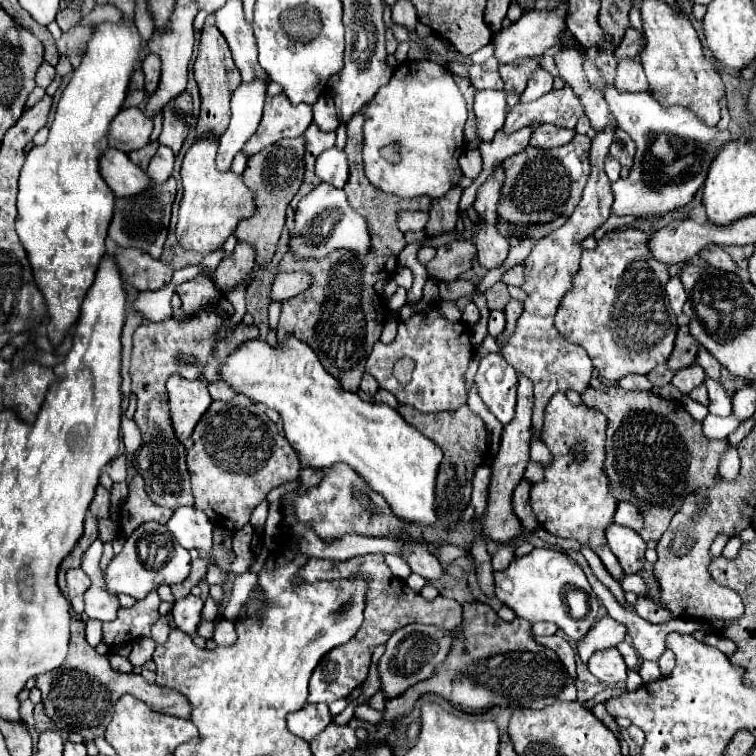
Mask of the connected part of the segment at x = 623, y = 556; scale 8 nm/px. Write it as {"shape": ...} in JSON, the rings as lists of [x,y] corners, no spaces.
{"shape":[[[610,523],[606,527],[606,541],[610,551],[618,557],[624,573],[628,575],[638,573],[644,567],[646,543],[640,539],[640,535],[634,529]]]}

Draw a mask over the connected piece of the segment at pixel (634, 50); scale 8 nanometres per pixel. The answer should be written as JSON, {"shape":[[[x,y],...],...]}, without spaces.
{"shape":[[[630,27],[630,29],[626,29],[622,41],[616,45],[614,57],[618,57],[618,59],[634,59],[638,55],[638,51],[640,51],[640,45],[642,45],[640,33]]]}

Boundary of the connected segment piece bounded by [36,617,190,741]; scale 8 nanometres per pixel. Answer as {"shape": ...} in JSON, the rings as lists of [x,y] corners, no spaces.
{"shape":[[[78,617],[72,619],[72,637],[70,637],[70,651],[68,651],[68,663],[58,669],[56,673],[44,673],[38,675],[36,687],[42,691],[42,703],[46,717],[62,731],[76,731],[84,737],[84,741],[94,741],[96,737],[104,737],[104,729],[108,725],[110,713],[116,705],[116,701],[122,695],[132,695],[146,705],[154,707],[156,713],[172,715],[172,717],[190,717],[190,705],[180,697],[180,693],[168,693],[166,689],[160,689],[156,683],[148,685],[142,675],[136,673],[120,673],[110,667],[108,657],[98,655],[94,647],[90,647],[84,639],[84,621]]]}

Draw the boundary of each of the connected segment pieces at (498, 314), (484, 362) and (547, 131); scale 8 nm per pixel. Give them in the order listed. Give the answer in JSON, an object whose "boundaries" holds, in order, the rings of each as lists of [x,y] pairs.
{"boundaries":[[[[492,310],[488,321],[488,333],[496,338],[505,328],[506,318],[503,311]]],[[[488,353],[480,359],[480,367],[474,381],[476,391],[488,411],[494,413],[494,417],[502,425],[510,423],[516,407],[516,369],[500,353]]],[[[540,125],[538,129],[534,129],[530,145],[538,147],[538,149],[552,149],[552,147],[560,147],[568,141],[572,141],[574,131],[572,129],[560,129],[556,125]]]]}

